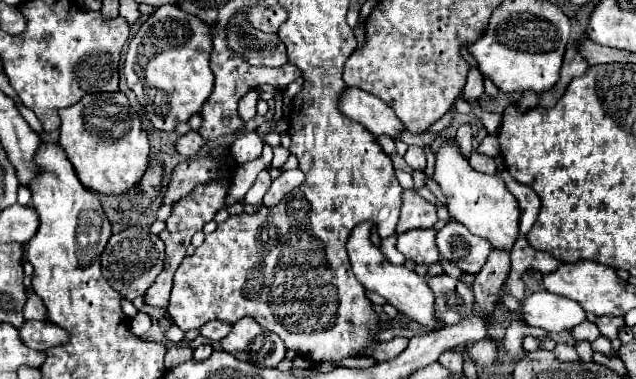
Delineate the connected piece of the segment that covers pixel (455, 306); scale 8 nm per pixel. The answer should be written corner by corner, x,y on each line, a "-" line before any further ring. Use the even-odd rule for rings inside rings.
437,275
427,281
435,295
435,319
443,321
445,325
451,325
455,321
461,321
471,313
473,309
473,293
471,287
449,277
449,275

